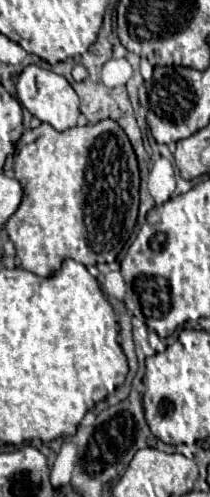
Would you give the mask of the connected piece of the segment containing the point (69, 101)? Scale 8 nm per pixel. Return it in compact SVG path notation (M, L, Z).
M35 64L31 66L25 66L23 72L19 74L19 80L17 80L17 98L19 102L33 114L37 116L41 122L47 122L51 124L55 130L67 130L71 126L77 124L77 116L79 116L79 96L75 94L75 90L71 88L71 84L51 72L51 70L45 70L45 68L39 68Z

